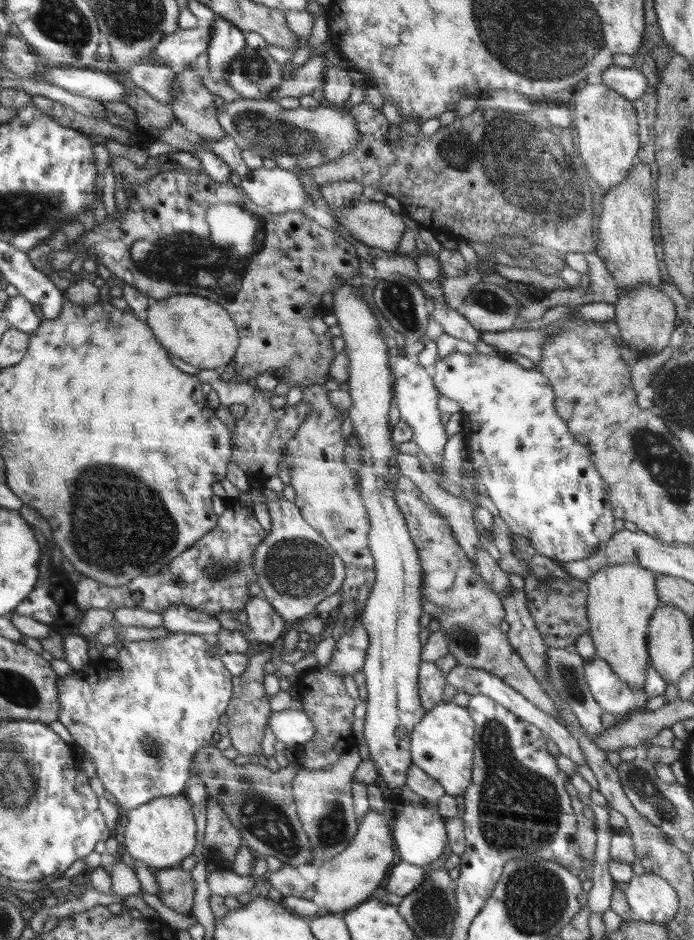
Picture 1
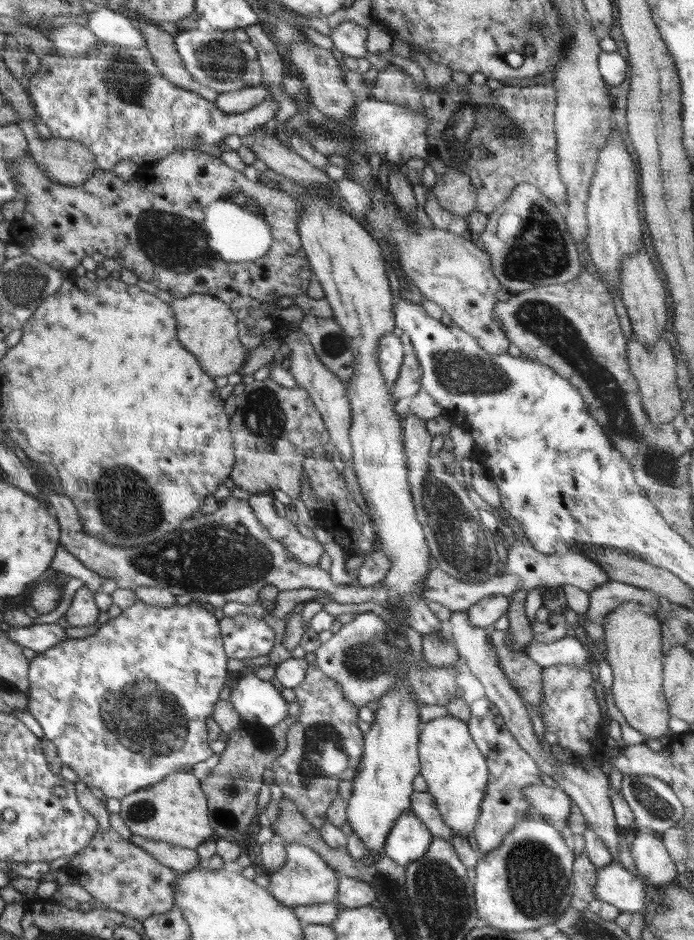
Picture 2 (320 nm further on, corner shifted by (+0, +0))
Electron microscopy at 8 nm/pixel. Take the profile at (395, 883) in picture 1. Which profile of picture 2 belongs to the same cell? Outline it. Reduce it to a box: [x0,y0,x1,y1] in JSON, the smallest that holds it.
[336,874,376,908]

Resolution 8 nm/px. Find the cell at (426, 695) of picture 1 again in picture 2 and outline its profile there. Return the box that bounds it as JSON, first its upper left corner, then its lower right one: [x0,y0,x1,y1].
[421,631,458,666]

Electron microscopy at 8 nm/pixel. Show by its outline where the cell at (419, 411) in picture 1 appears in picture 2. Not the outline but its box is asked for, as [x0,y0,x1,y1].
[377,331,404,387]

